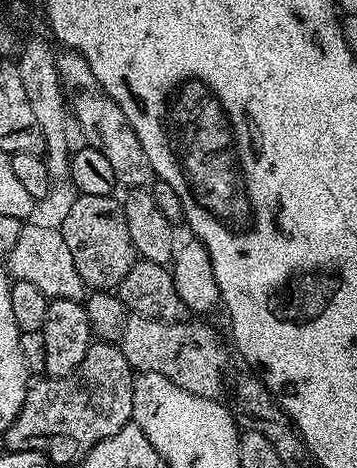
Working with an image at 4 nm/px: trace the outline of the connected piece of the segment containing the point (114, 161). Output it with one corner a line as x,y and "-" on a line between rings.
83,89
73,99
73,117
79,122
82,138
90,146
95,147
113,165
113,173
120,184
124,183
127,189
147,189
156,182
153,165
149,165
149,157
145,149
141,149
141,141
137,141
137,133
129,125
125,113
113,100
108,99
102,93
96,93
91,89

